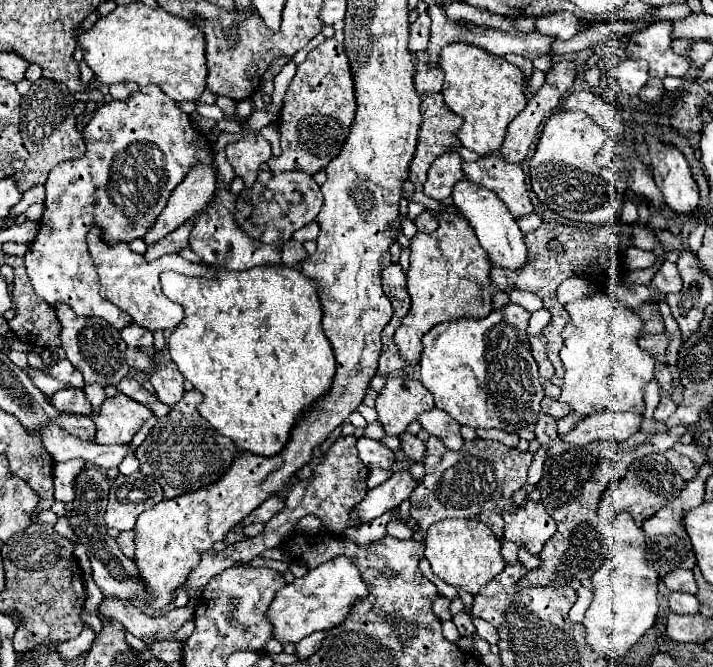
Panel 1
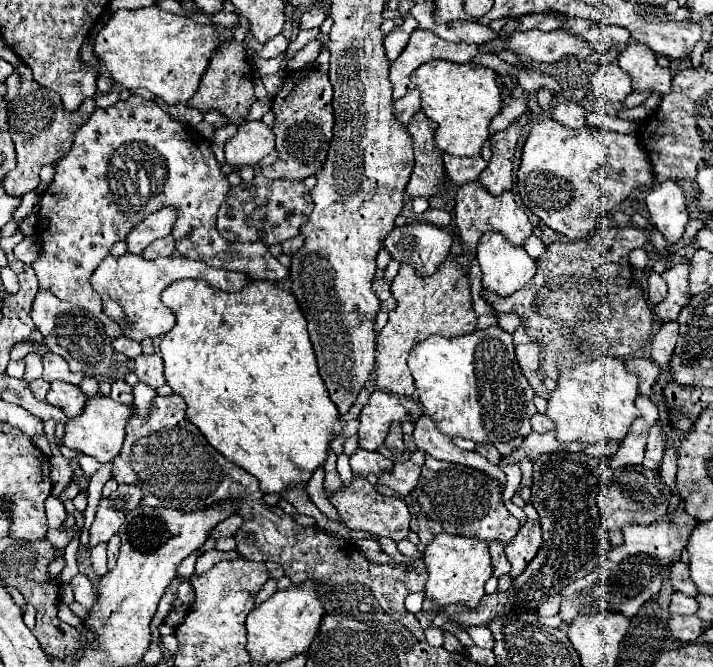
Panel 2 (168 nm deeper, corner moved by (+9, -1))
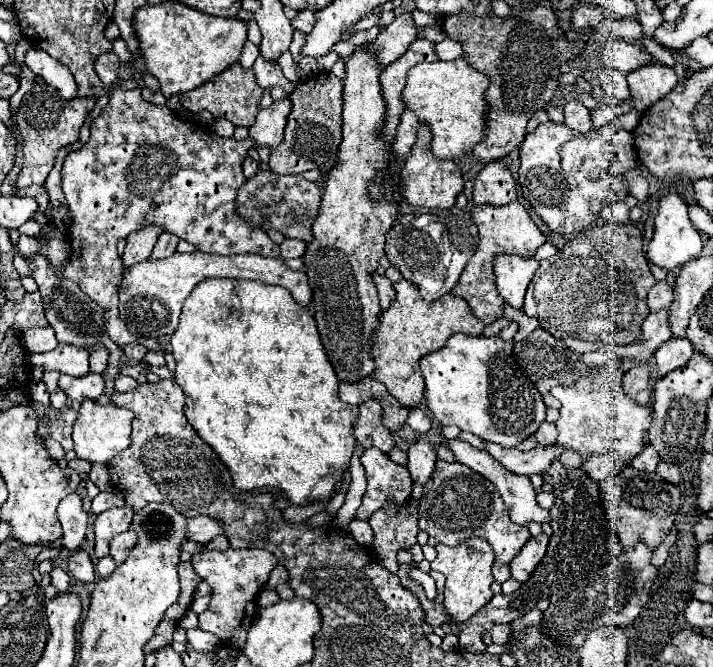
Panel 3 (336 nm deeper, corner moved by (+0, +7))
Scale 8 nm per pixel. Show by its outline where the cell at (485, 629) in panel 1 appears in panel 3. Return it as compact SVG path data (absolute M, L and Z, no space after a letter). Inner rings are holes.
M496 625L496 627L490 629L490 635L492 635L494 643L504 645L504 643L508 643L508 639L512 635L512 629L510 629L510 625Z

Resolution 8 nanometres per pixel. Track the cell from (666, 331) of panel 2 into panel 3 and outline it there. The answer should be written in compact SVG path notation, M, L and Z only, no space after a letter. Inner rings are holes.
M668 339L668 343L664 343L654 359L656 359L656 377L664 377L670 371L686 365L690 361L694 353L694 345L688 339Z

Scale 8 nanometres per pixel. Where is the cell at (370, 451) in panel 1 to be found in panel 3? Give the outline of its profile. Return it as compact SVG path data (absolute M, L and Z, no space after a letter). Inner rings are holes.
M374 447L366 449L360 461L366 469L368 489L356 513L356 519L368 521L378 509L386 507L388 503L402 507L408 501L412 495L412 479L406 467L396 465L388 455Z

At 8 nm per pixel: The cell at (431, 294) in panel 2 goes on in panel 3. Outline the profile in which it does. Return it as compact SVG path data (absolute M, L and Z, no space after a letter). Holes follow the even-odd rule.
M406 279L396 283L394 291L396 297L392 305L380 313L380 323L372 335L372 379L384 383L388 393L396 397L402 407L412 409L424 397L424 379L418 365L420 359L444 347L454 333L466 333L472 337L482 335L484 323L480 323L480 319L468 311L468 303L464 303L464 299L456 299L456 295L444 295L444 299L438 299L436 303L424 303L424 299L420 299L420 291L410 287Z

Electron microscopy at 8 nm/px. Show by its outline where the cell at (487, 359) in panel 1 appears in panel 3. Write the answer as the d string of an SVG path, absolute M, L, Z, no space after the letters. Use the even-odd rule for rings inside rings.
M452 335L446 343L444 349L426 355L420 361L420 369L424 375L424 401L426 407L432 411L436 421L440 425L456 425L462 431L474 433L476 437L484 441L498 443L500 447L516 447L530 435L534 435L544 421L546 405L536 391L534 383L526 379L526 375L520 371L512 357L512 343L502 341L498 335L496 337L468 337L468 335Z

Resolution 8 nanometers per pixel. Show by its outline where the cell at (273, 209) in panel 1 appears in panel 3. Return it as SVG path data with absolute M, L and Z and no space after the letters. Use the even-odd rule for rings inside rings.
M258 171L258 175L248 179L240 189L238 211L240 215L244 215L244 219L248 219L256 227L262 227L264 231L276 229L284 237L312 243L312 223L318 215L320 199L322 191L302 175L276 175L274 171Z

